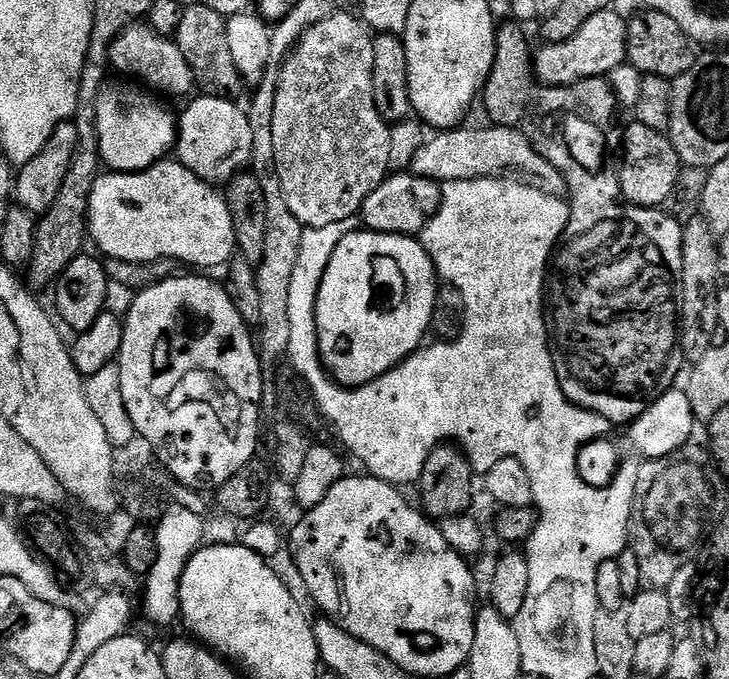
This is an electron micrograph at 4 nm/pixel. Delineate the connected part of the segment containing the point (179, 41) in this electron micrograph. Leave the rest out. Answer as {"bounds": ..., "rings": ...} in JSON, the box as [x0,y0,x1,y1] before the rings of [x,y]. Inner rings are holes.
{"bounds":[174,6,242,100],"rings":[[[187,6],[182,14],[182,22],[178,22],[178,30],[174,37],[176,44],[182,52],[182,58],[192,71],[195,87],[205,96],[217,96],[223,100],[236,100],[239,97],[242,81],[238,68],[234,66],[234,58],[230,55],[230,42],[226,42],[226,20],[219,16],[210,6]]]}

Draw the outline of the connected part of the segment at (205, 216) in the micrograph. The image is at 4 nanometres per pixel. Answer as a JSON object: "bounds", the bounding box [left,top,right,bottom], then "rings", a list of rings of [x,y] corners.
{"bounds":[88,158,237,270],"rings":[[[172,158],[165,159],[144,172],[109,171],[107,174],[100,175],[94,182],[94,190],[90,194],[90,202],[88,203],[88,232],[90,233],[91,243],[93,240],[105,252],[104,256],[107,259],[120,259],[122,262],[150,263],[154,262],[155,259],[176,259],[181,265],[193,264],[196,267],[193,269],[203,270],[206,267],[218,266],[219,264],[227,265],[237,251],[234,222],[230,218],[230,210],[223,195],[213,185],[207,184],[205,180],[193,174],[185,164]]]}

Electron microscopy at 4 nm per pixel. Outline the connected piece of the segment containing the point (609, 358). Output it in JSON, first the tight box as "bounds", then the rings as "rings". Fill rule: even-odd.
{"bounds":[544,132,684,426],"rings":[[[584,132],[582,136],[574,138],[574,152],[576,160],[554,160],[554,166],[566,182],[567,199],[570,201],[568,225],[560,235],[560,243],[550,261],[546,273],[546,303],[544,305],[544,325],[548,327],[548,346],[552,349],[554,370],[558,374],[558,382],[562,386],[562,394],[571,404],[579,408],[590,410],[602,418],[609,420],[614,426],[631,425],[648,407],[664,392],[673,391],[676,375],[684,364],[682,337],[678,331],[678,297],[681,295],[680,279],[682,278],[682,246],[684,245],[684,230],[677,217],[668,215],[660,208],[639,208],[636,204],[629,204],[620,195],[620,178],[615,171],[612,172],[604,165],[604,153],[610,148],[610,142],[600,142],[598,132]]]}

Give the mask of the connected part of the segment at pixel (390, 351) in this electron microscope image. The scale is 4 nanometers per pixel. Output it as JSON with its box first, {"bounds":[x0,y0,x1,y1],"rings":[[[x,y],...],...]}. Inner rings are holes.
{"bounds":[316,230,437,388],"rings":[[[354,230],[346,238],[342,238],[342,242],[338,242],[338,250],[334,250],[330,258],[330,266],[326,266],[326,274],[322,278],[322,286],[318,290],[316,303],[316,336],[320,339],[320,359],[323,360],[328,375],[343,387],[360,388],[364,384],[374,382],[380,376],[385,376],[391,368],[397,368],[406,357],[411,356],[425,343],[424,335],[429,335],[437,287],[436,268],[432,265],[432,260],[426,254],[424,247],[420,245],[419,239],[367,230]]]}

